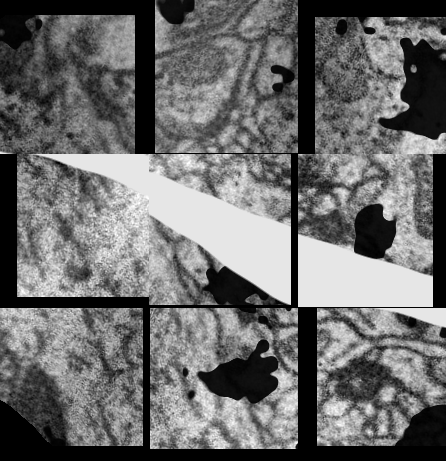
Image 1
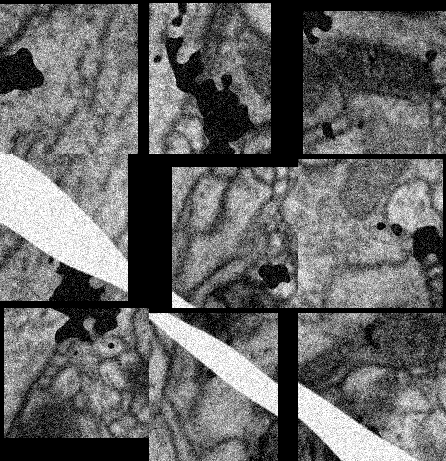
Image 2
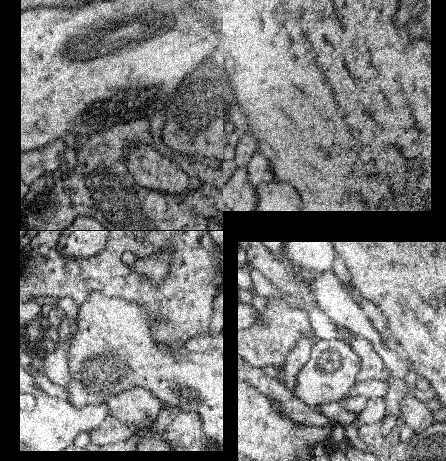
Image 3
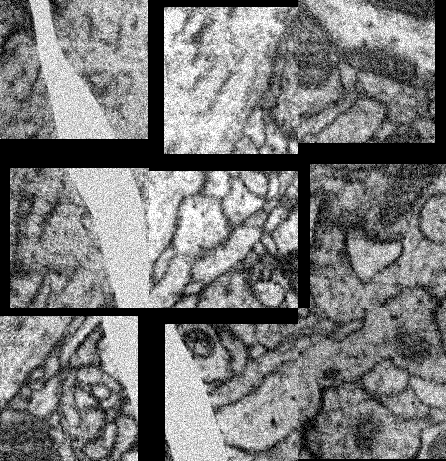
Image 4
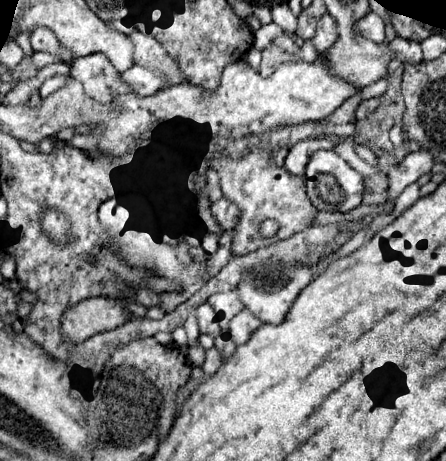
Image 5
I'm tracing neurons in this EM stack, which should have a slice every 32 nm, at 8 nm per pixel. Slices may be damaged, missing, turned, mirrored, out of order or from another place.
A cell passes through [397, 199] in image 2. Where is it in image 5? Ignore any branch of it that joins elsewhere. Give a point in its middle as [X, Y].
[55, 223]

